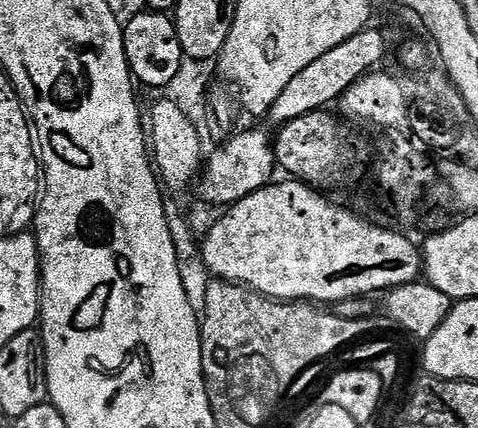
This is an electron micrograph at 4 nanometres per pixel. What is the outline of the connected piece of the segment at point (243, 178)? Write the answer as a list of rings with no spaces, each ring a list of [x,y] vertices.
[[[243,131],[220,144],[215,150],[217,152],[210,159],[208,156],[204,160],[203,174],[200,176],[199,184],[201,183],[202,197],[209,203],[232,205],[274,182],[273,169],[275,171],[278,164],[273,155],[270,132]]]

